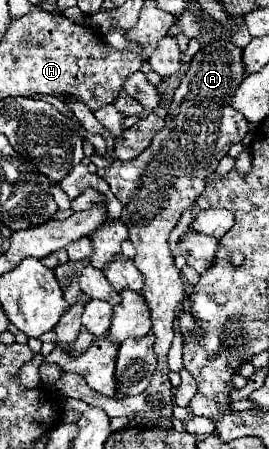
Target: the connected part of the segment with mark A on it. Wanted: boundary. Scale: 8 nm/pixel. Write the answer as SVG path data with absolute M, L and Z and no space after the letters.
M216 36L200 46L198 54L190 62L188 72L182 76L180 86L174 92L168 108L166 128L152 138L152 144L136 160L114 160L110 166L96 170L96 174L110 184L114 196L124 206L122 222L128 226L130 242L136 248L134 264L146 278L142 296L150 308L152 334L156 336L154 354L158 358L158 366L148 388L142 394L124 400L112 400L96 394L92 388L88 388L88 384L84 384L84 378L70 372L64 372L54 386L62 396L78 398L86 404L98 406L110 418L126 416L142 420L152 428L162 428L164 432L172 430L174 396L172 384L168 380L170 370L166 356L174 340L172 324L176 318L176 310L182 306L186 290L182 274L176 270L174 258L168 250L168 236L180 220L182 212L192 206L194 200L204 192L206 176L216 170L218 160L228 154L232 142L240 142L246 134L252 132L248 118L232 108L234 92L246 74L242 52L244 50L226 36Z

